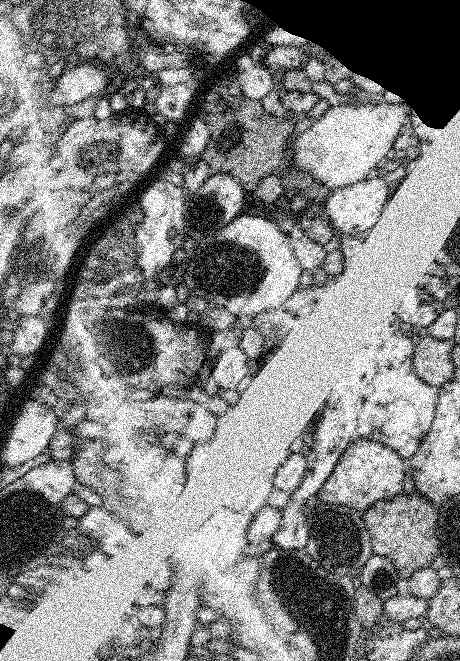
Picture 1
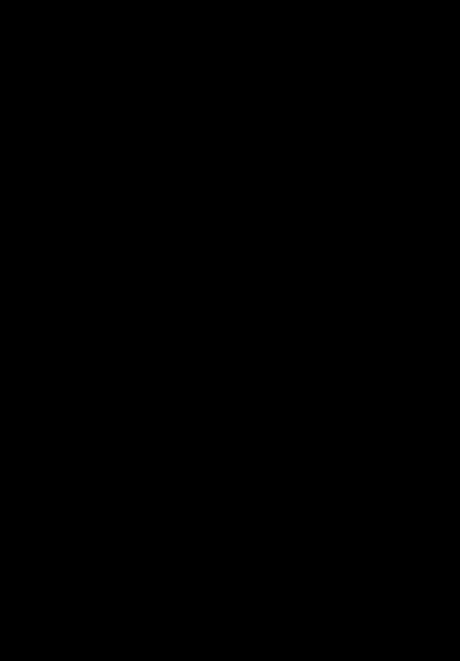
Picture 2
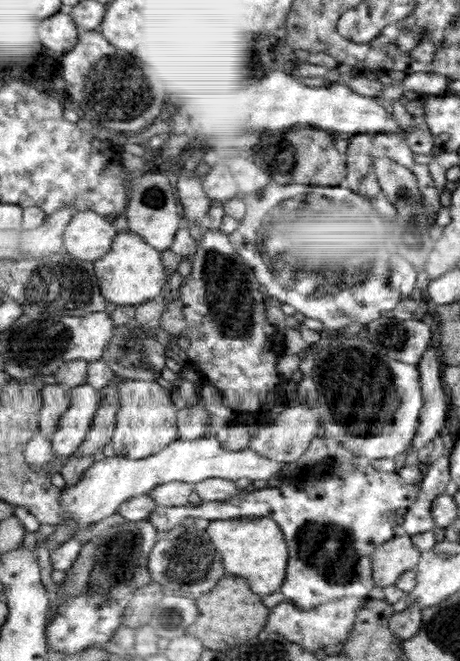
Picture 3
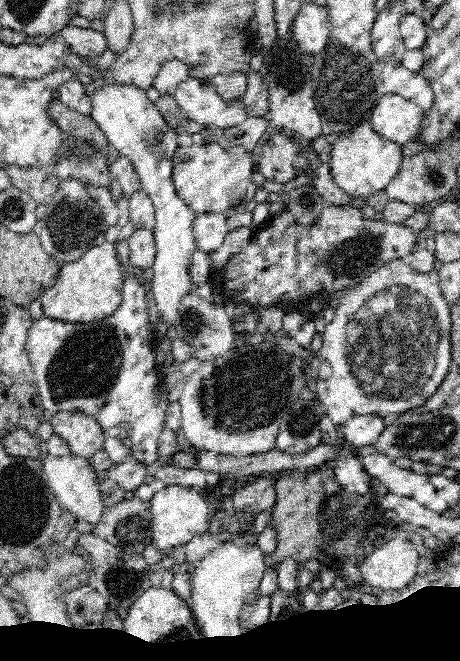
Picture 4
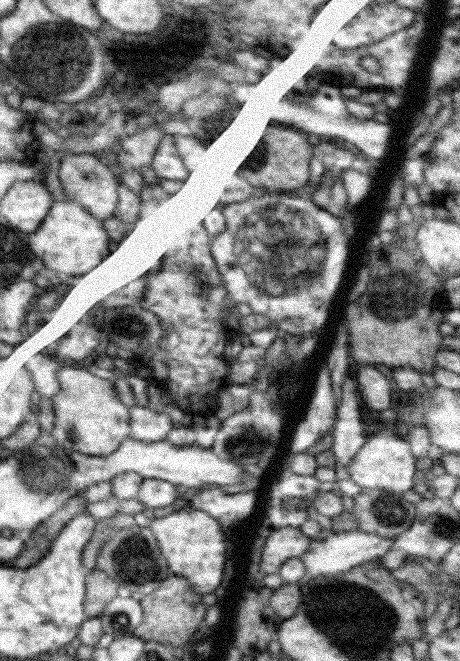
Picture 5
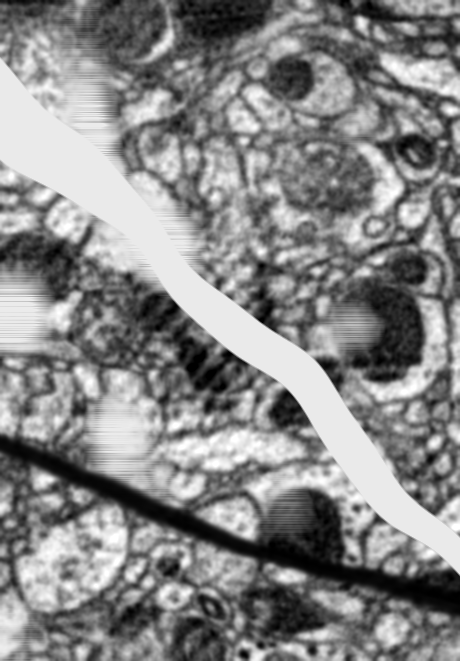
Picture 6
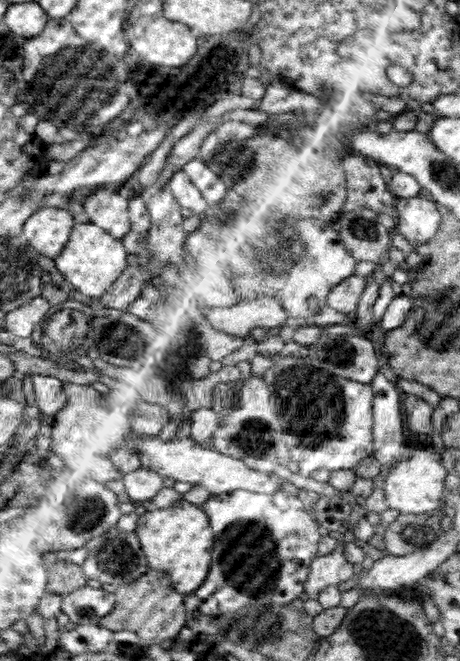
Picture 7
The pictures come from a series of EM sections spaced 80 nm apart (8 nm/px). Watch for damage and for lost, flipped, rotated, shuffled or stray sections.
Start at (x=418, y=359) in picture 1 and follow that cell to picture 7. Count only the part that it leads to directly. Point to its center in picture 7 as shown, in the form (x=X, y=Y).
(x=333, y=568)

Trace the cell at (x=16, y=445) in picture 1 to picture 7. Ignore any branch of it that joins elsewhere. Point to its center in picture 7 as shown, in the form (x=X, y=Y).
(x=93, y=259)

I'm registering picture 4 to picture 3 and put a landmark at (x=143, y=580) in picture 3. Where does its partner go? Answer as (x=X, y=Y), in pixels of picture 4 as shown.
(x=53, y=178)

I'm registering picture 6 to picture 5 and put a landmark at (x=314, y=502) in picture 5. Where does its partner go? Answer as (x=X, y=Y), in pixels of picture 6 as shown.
(x=427, y=462)

